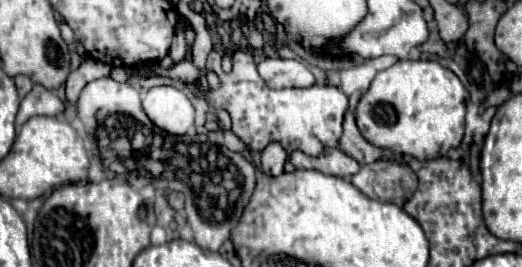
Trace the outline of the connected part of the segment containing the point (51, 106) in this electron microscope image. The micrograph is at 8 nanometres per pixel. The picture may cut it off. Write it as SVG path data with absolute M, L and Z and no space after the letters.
M34 85L32 91L20 103L20 109L16 115L16 129L20 129L34 115L60 117L62 113L64 113L64 101L60 101L54 91L48 91L46 87L40 87L40 85Z

